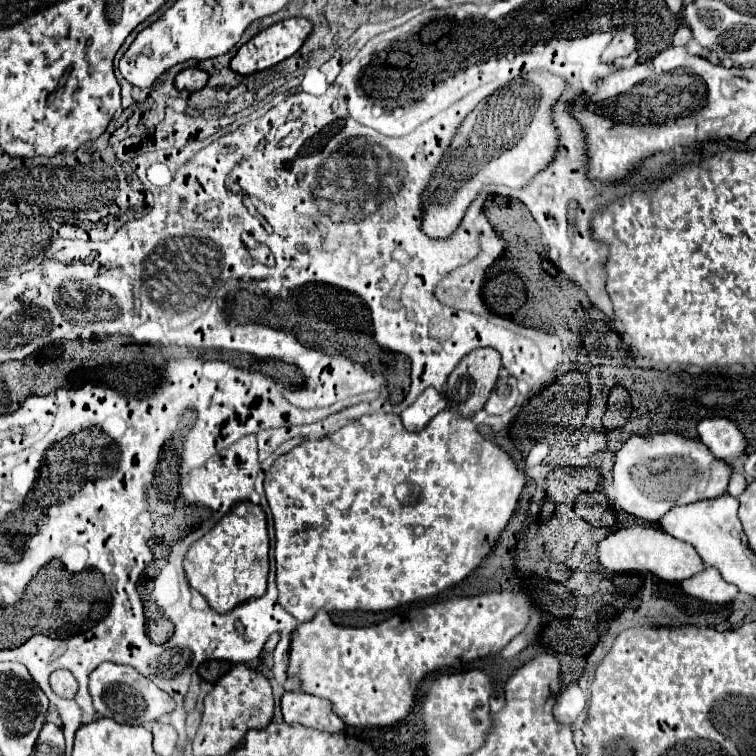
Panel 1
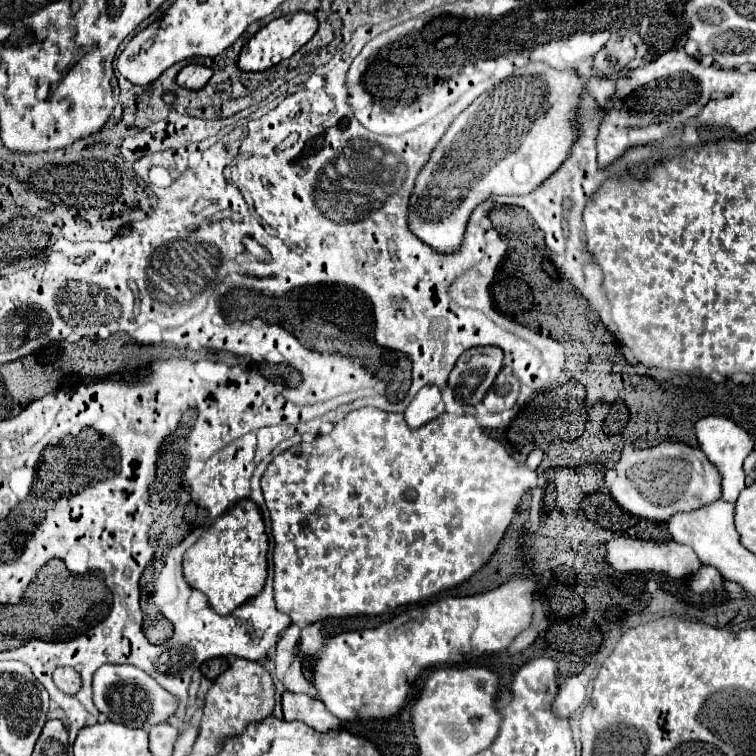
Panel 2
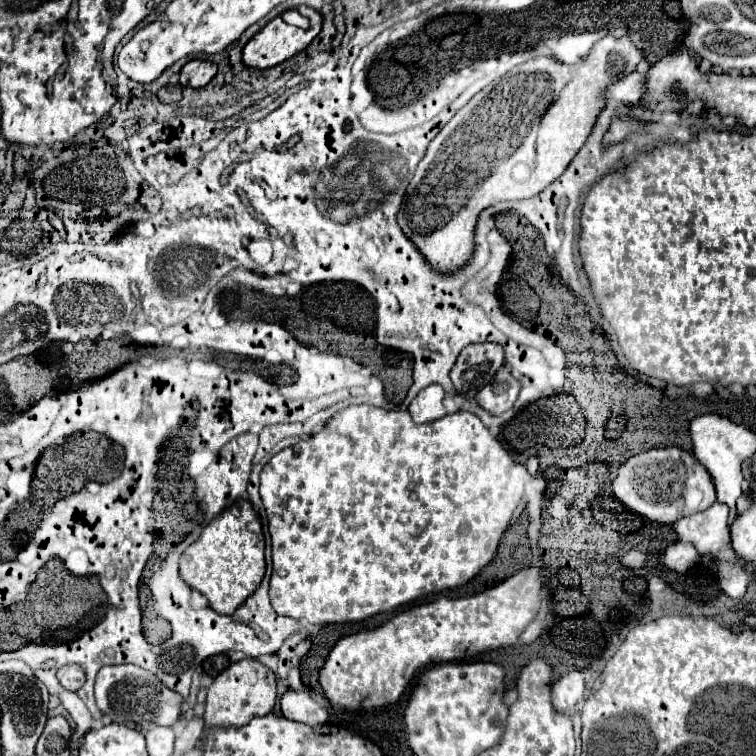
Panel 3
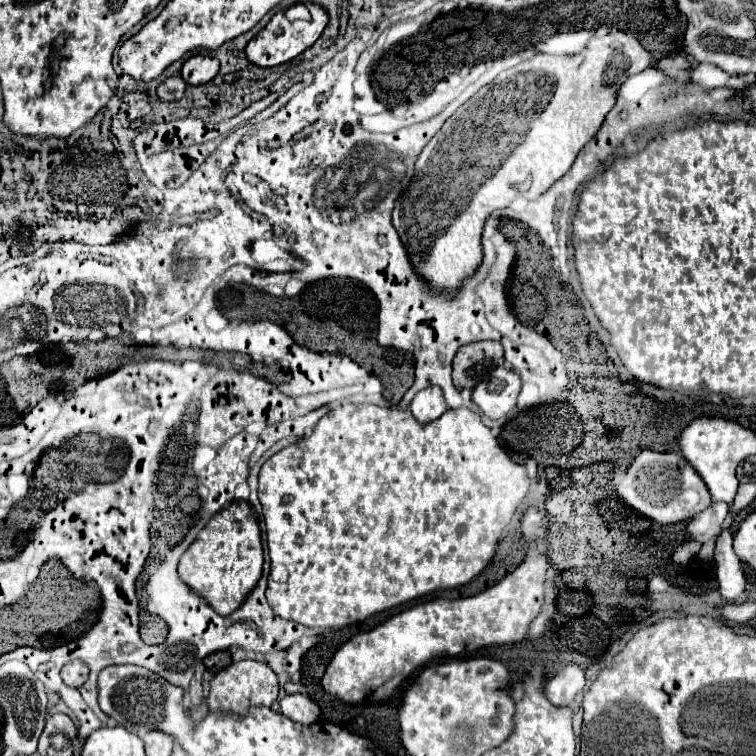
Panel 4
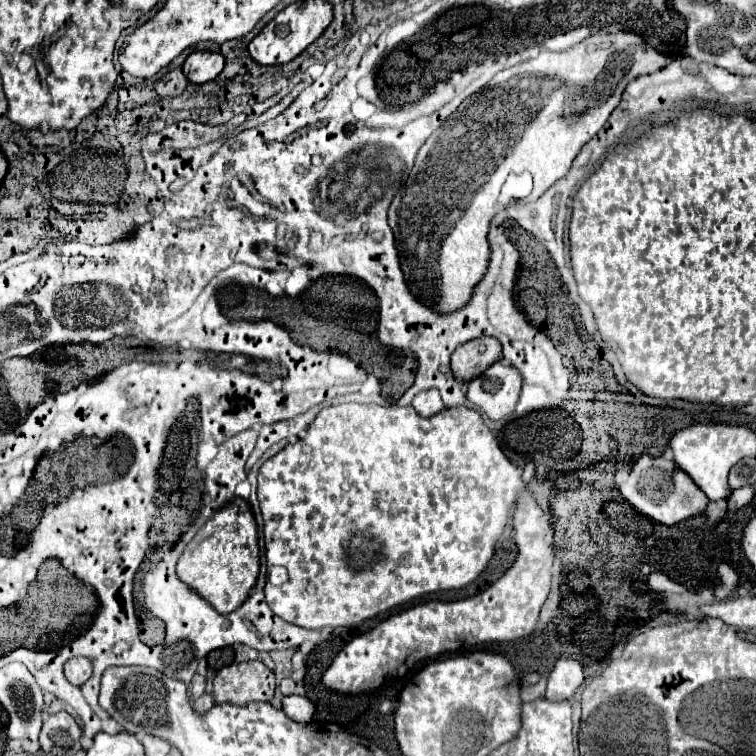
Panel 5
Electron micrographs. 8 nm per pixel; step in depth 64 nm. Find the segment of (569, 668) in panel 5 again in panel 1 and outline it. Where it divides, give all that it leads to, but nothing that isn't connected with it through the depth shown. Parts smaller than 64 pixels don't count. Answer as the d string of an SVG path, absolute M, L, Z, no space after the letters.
M570 684L560 696L558 696L558 702L554 706L554 718L560 722L560 724L568 724L572 726L578 716L582 714L586 706L586 696L584 692L580 690L578 684Z

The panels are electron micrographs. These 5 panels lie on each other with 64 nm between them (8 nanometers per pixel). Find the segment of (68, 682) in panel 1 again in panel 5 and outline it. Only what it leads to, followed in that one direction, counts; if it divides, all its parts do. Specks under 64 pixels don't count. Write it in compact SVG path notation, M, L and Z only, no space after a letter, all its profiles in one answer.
M72 658L64 666L64 674L66 674L70 684L82 686L92 674L92 664L90 664L88 658Z

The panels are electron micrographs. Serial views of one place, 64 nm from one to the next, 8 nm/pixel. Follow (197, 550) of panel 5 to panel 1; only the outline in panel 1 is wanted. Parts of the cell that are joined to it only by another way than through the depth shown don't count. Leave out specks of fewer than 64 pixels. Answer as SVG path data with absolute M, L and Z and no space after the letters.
M236 504L208 534L190 546L184 558L188 584L198 590L216 612L230 612L234 606L260 598L268 580L268 524L258 504Z

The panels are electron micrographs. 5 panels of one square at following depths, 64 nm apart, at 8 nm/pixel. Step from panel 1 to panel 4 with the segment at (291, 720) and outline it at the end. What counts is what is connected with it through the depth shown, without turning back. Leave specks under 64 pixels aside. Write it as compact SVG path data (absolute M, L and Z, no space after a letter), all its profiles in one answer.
M286 694L280 700L282 714L300 724L314 724L320 718L320 706L306 694Z

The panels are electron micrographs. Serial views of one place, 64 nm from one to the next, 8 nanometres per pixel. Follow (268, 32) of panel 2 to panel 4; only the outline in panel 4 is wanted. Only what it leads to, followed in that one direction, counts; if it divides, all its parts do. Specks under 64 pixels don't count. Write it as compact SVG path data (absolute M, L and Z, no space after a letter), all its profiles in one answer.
M308 2L306 6L308 6L308 10L310 10L312 22L302 22L302 20L298 20L298 22L288 22L288 20L284 18L284 12L278 12L278 14L266 24L266 28L248 42L248 46L246 46L246 58L248 58L252 64L256 64L256 66L266 68L266 66L284 64L284 62L288 62L288 60L296 58L298 54L302 54L306 48L310 48L310 46L318 40L318 36L322 34L324 26L328 24L328 14L326 14L326 10L324 10L322 6L318 6L318 4L310 4L310 2Z

